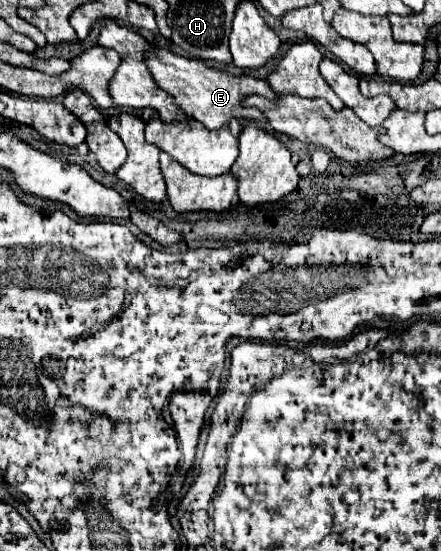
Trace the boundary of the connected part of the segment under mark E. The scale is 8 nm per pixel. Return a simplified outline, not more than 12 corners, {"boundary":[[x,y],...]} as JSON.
{"boundary":[[167,49],[149,53],[157,85],[187,117],[219,129],[263,119],[247,95],[267,81],[229,75]]}

